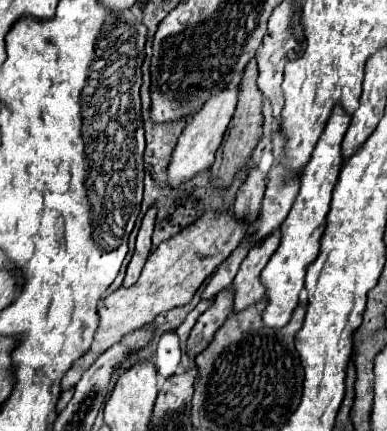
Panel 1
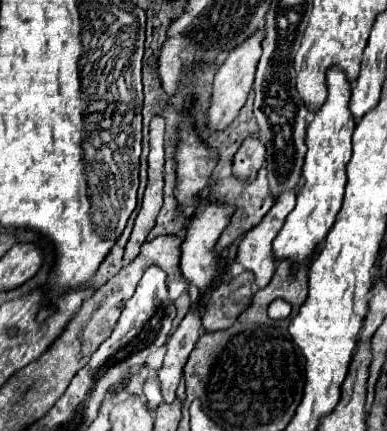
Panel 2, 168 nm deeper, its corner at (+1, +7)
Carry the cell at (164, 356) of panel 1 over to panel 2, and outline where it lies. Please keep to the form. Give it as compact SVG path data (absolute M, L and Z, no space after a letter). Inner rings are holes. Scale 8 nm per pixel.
M148 368L148 376L144 382L144 396L148 398L150 408L154 410L156 404L162 402L162 394L160 394L160 378L158 378L158 368Z

